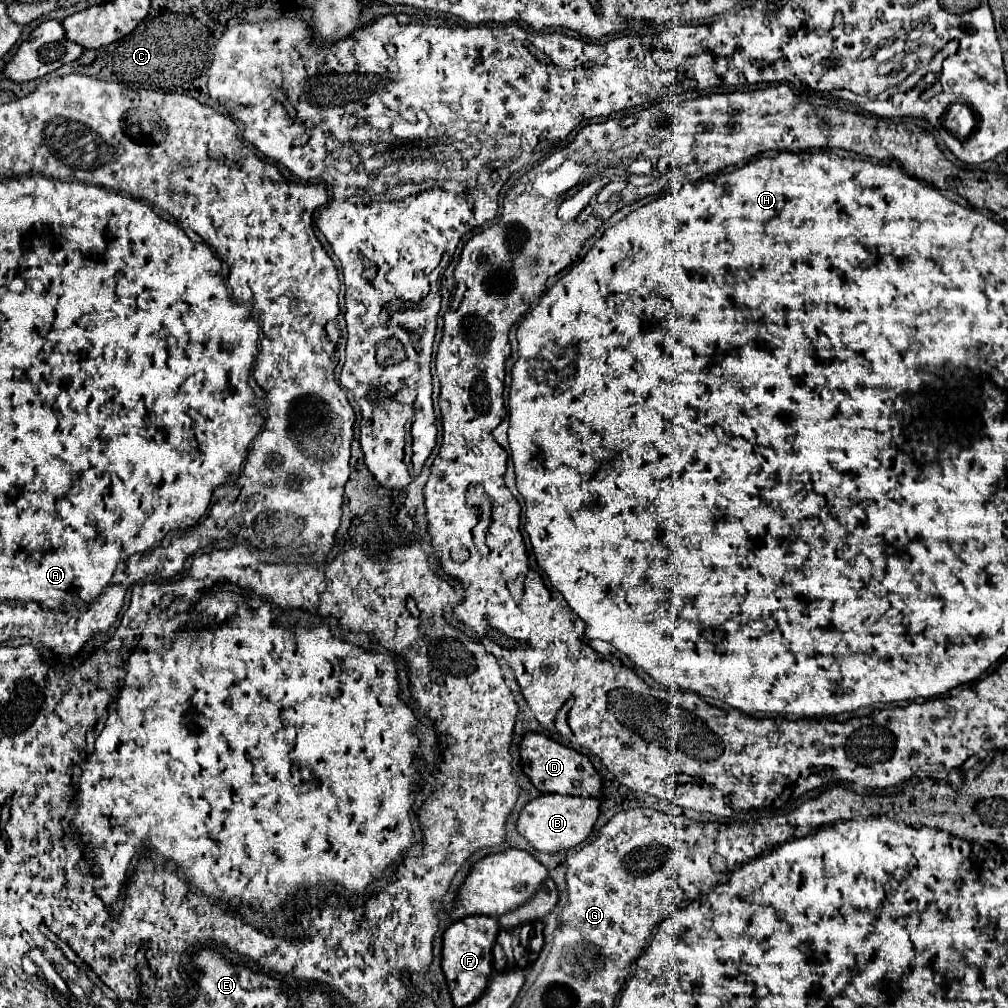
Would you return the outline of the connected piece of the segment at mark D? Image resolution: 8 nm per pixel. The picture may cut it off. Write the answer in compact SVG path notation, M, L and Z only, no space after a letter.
M525 734L521 742L521 758L523 758L523 770L531 778L533 786L541 794L565 794L565 796L595 796L603 798L603 780L591 760L567 746L557 744L555 740L543 736L543 734Z

